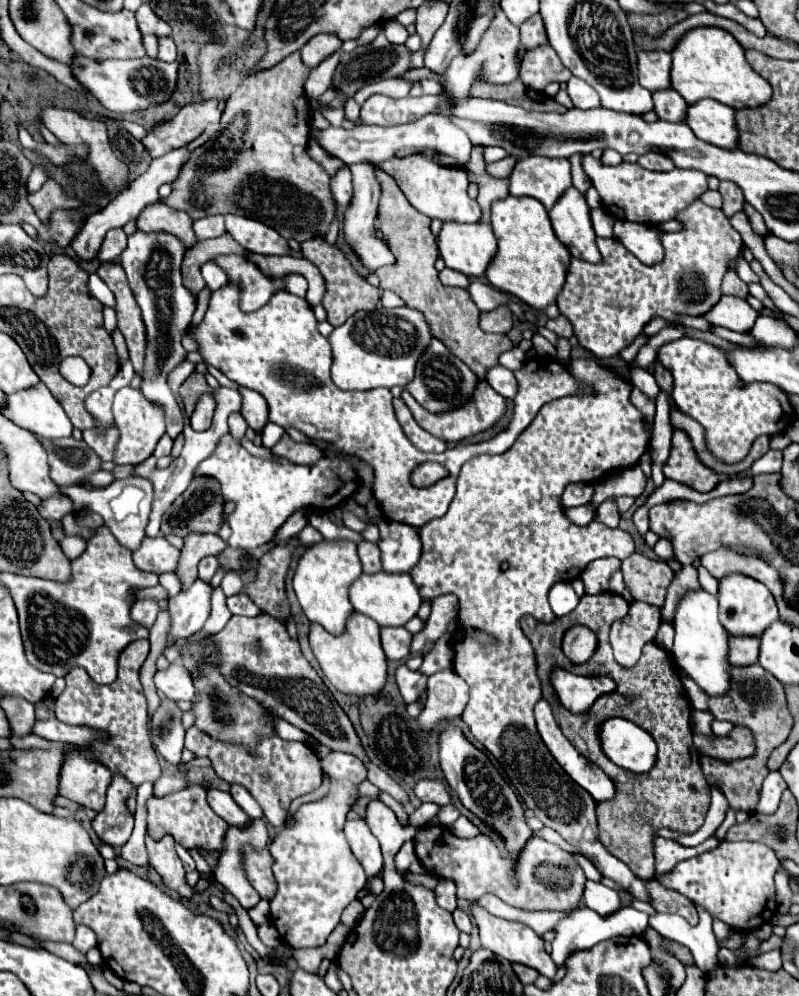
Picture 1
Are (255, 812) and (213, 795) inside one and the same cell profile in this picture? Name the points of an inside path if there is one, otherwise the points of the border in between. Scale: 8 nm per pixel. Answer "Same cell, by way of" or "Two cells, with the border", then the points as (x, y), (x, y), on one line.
Two cells, with the border (230, 793), (231, 797), (233, 797), (233, 799), (235, 800), (235, 803), (237, 803), (237, 805), (241, 807), (241, 809), (250, 817), (250, 819)

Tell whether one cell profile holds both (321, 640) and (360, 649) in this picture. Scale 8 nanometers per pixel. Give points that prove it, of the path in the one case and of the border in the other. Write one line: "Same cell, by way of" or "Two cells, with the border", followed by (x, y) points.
Same cell, by way of (340, 645)

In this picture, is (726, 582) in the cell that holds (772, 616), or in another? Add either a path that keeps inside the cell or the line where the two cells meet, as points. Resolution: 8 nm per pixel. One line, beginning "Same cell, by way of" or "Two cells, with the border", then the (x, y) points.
Same cell, by way of (752, 598)

